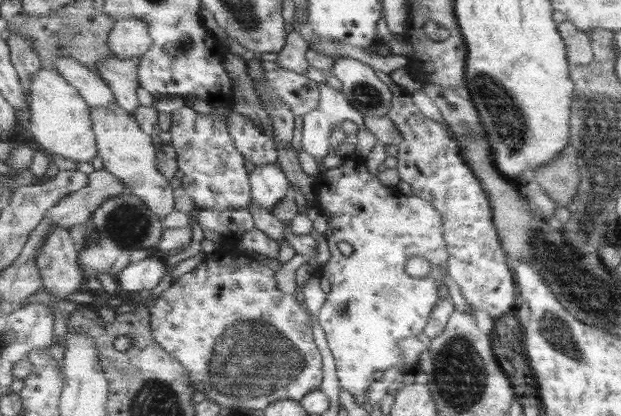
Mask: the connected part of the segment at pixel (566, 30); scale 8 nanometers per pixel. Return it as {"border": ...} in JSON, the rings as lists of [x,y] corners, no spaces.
{"border":[[[570,20],[557,24],[562,38],[566,40],[569,62],[575,66],[588,66],[595,58],[591,35],[580,31]]]}

